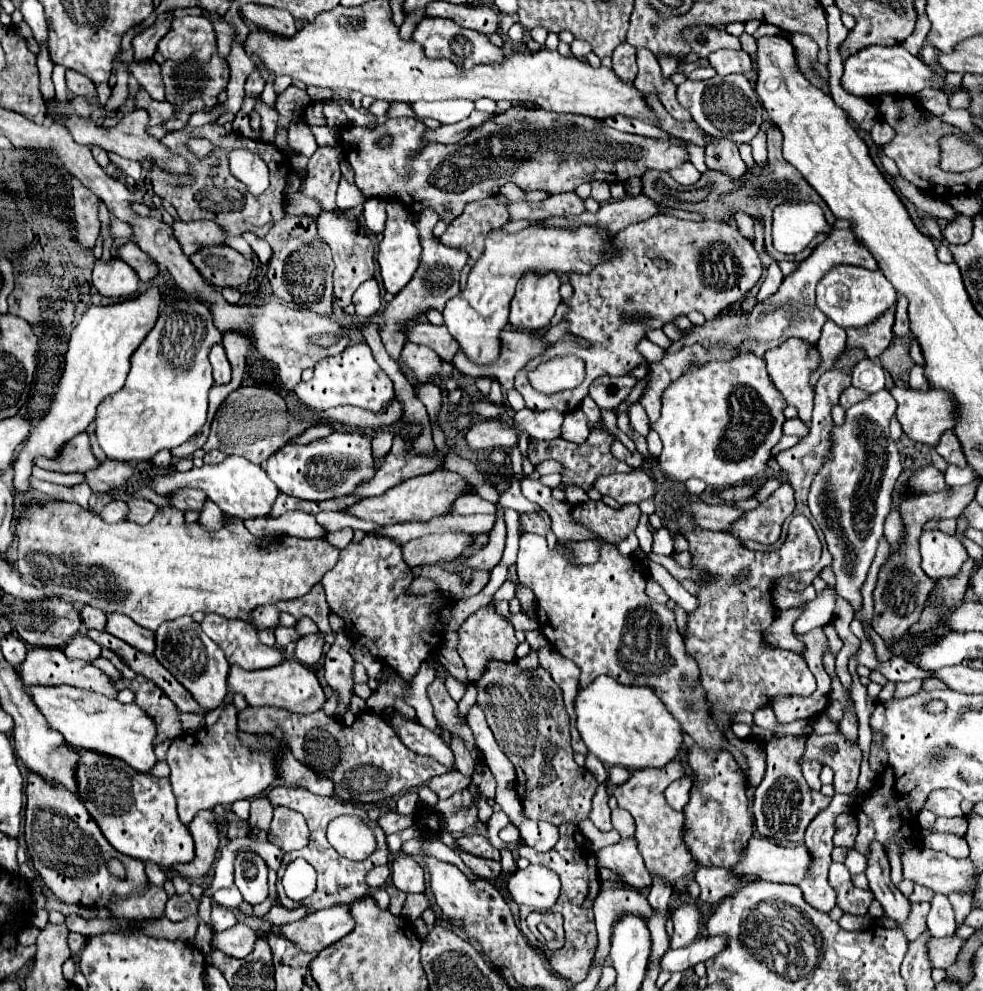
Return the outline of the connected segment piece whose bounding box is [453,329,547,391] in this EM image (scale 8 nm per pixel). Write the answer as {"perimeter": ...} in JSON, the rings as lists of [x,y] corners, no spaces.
{"perimeter":[[[519,329],[503,331],[499,333],[501,355],[495,363],[487,367],[479,367],[477,363],[471,363],[471,359],[467,359],[463,351],[457,351],[453,357],[453,365],[467,377],[495,377],[501,383],[501,387],[509,391],[513,387],[515,373],[523,369],[523,365],[529,359],[537,357],[547,349],[539,339],[541,339],[539,333],[529,333]]]}

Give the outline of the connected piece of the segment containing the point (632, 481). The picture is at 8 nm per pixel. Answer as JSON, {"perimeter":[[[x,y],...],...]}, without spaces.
{"perimeter":[[[635,469],[627,475],[603,475],[595,481],[595,489],[599,489],[603,495],[613,497],[621,505],[639,505],[641,501],[655,495],[655,481],[645,471]]]}

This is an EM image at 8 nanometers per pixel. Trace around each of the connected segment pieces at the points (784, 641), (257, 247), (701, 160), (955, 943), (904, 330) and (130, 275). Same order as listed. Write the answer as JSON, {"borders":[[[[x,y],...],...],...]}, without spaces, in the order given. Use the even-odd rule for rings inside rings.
{"borders":[[[[787,609],[781,611],[779,619],[775,619],[775,623],[767,629],[767,643],[771,643],[771,647],[783,647],[783,649],[791,649],[795,653],[803,651],[803,645],[795,639],[793,630],[791,630],[791,622],[798,619],[801,609]]],[[[245,233],[245,241],[251,245],[251,249],[255,251],[255,255],[259,257],[259,261],[263,265],[267,265],[269,259],[271,259],[271,247],[269,247],[269,243],[265,239],[253,235],[253,233]]],[[[685,143],[687,147],[687,153],[691,157],[691,163],[697,167],[699,173],[705,173],[707,171],[707,165],[705,165],[705,149],[703,147],[697,147],[693,143]]],[[[957,935],[951,937],[931,937],[929,941],[929,959],[933,963],[933,967],[937,969],[947,969],[955,963],[957,953],[961,951],[965,939],[959,939]]],[[[903,295],[897,297],[897,313],[895,313],[895,325],[893,325],[893,333],[897,337],[901,335],[909,335],[909,319],[907,319],[907,299]]],[[[99,259],[93,269],[93,285],[103,297],[131,297],[139,289],[139,277],[121,259]]]]}

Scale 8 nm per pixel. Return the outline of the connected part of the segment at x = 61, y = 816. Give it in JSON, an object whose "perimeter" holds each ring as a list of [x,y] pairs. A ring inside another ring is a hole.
{"perimeter":[[[29,771],[27,775],[27,809],[25,809],[25,841],[45,887],[63,903],[77,903],[85,907],[105,907],[109,899],[143,891],[147,885],[143,861],[121,855],[103,837],[101,829],[87,813],[85,805],[71,795],[61,783],[47,783],[41,775]],[[119,859],[127,869],[127,879],[117,879],[109,873],[107,861]]]}

